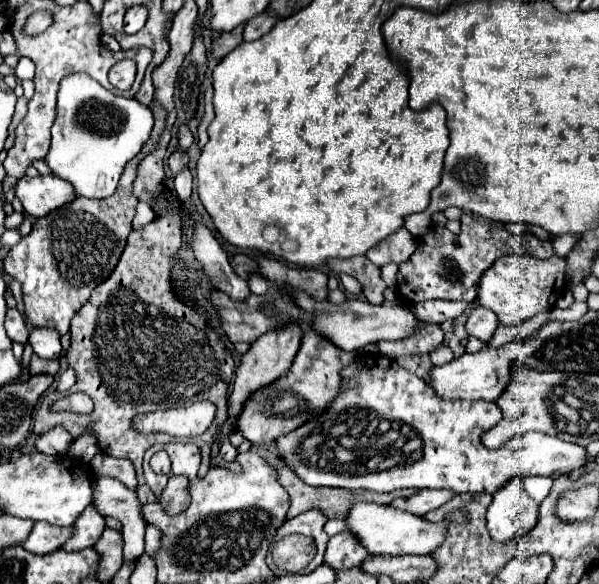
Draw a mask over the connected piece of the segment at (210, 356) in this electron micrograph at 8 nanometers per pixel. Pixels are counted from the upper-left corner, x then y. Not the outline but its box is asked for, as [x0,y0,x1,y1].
[35,203,235,503]

